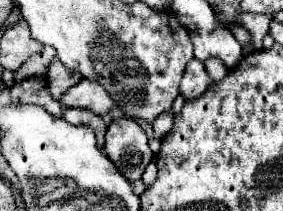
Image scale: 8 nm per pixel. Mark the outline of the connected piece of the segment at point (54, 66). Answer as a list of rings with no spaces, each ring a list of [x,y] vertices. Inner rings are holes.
[[[58,58],[52,60],[52,64],[48,68],[48,88],[56,100],[60,98],[60,94],[64,94],[68,88],[78,84],[80,80],[82,80],[80,72],[68,70]]]

